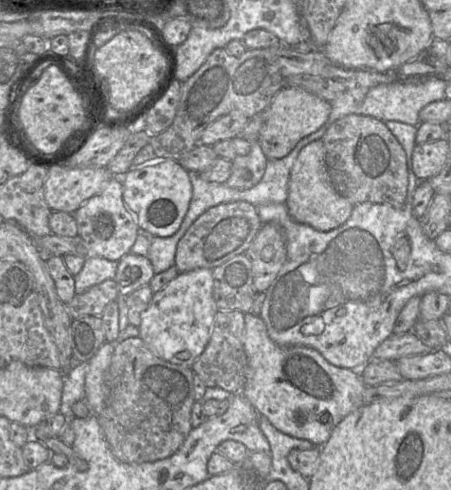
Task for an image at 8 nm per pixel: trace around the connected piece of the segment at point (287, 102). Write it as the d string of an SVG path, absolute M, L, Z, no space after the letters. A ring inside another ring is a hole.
M285 85L264 111L264 122L258 138L263 153L268 159L281 159L287 156L301 139L326 123L330 112L330 102L303 89Z

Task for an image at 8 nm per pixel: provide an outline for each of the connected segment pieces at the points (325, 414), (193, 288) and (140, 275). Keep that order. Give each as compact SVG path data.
M251 311L245 313L244 350L247 374L242 394L284 434L322 447L345 417L374 402L365 399L368 386L359 371L337 367L309 347L277 345L268 336L263 319Z
M198 268L188 272L181 272L163 289L154 293L149 306L141 314L141 323L138 326L139 337L158 357L191 368L210 340L217 311L218 308L213 298L212 269Z
M128 253L119 261L114 280L119 295L128 295L141 286L148 285L155 275L153 265L147 256Z

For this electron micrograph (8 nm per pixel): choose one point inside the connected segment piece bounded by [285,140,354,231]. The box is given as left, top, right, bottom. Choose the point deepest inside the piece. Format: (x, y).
(312, 200)

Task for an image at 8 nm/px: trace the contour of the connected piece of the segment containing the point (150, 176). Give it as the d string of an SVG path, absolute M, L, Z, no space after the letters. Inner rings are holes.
M173 159L125 173L123 200L135 217L139 228L156 237L174 235L180 228L192 199L192 184L188 171Z

